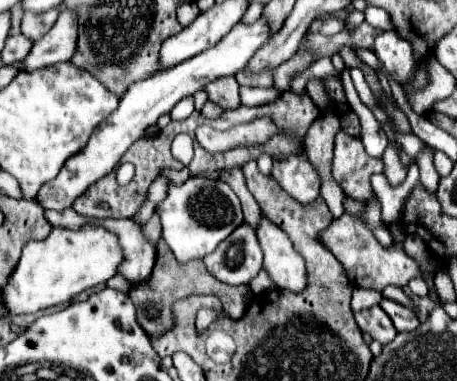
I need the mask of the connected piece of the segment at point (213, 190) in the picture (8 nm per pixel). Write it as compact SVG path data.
M204 176L188 178L184 184L168 184L166 198L156 206L162 224L162 240L170 246L178 262L190 262L214 252L216 246L242 224L242 208L234 190L224 180Z

